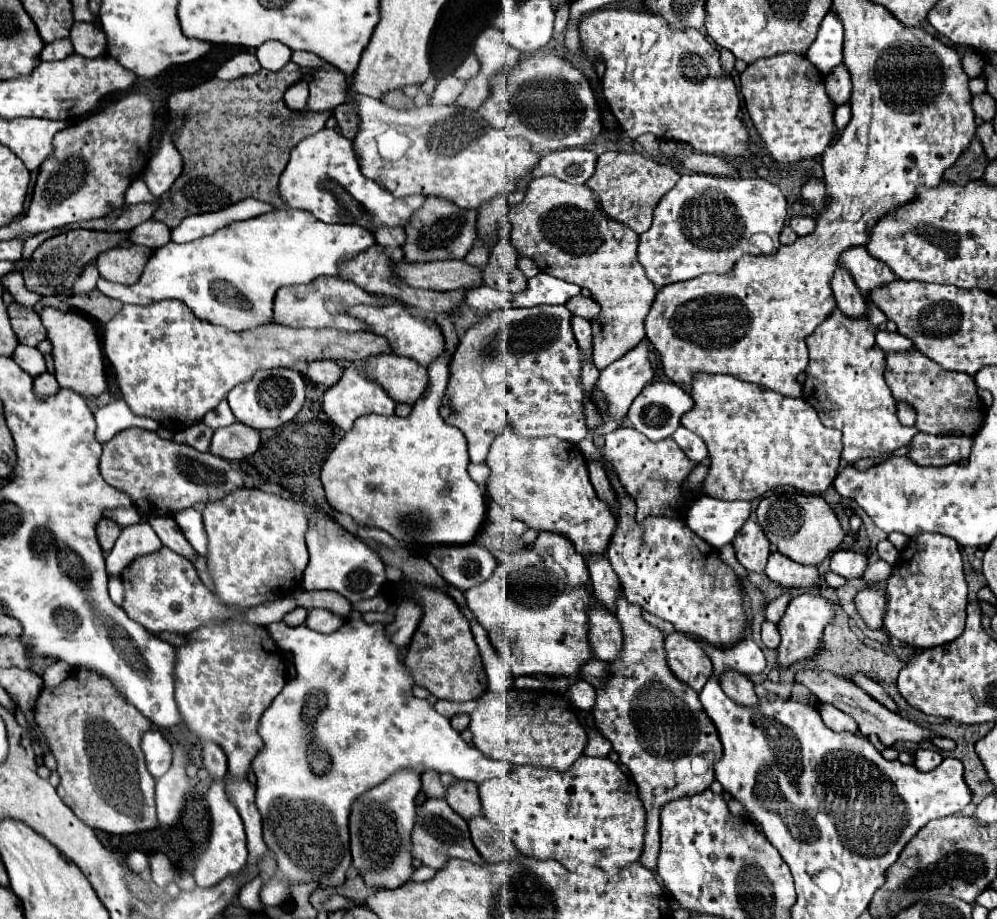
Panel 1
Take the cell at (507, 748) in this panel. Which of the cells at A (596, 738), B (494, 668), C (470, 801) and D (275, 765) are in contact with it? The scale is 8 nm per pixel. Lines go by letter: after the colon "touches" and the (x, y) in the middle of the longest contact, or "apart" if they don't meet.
A: touches (587, 739)
B: touches (499, 692)
C: apart
D: touches (489, 756)

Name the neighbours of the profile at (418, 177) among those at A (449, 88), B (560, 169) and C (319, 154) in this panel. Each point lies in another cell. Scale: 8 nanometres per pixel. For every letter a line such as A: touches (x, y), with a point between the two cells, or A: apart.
A: touches (441, 104)
B: touches (537, 164)
C: touches (378, 183)

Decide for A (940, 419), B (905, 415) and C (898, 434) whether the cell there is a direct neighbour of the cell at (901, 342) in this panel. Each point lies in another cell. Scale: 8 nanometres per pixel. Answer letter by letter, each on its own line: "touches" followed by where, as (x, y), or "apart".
A: touches (900, 351)
B: apart
C: touches (876, 343)

